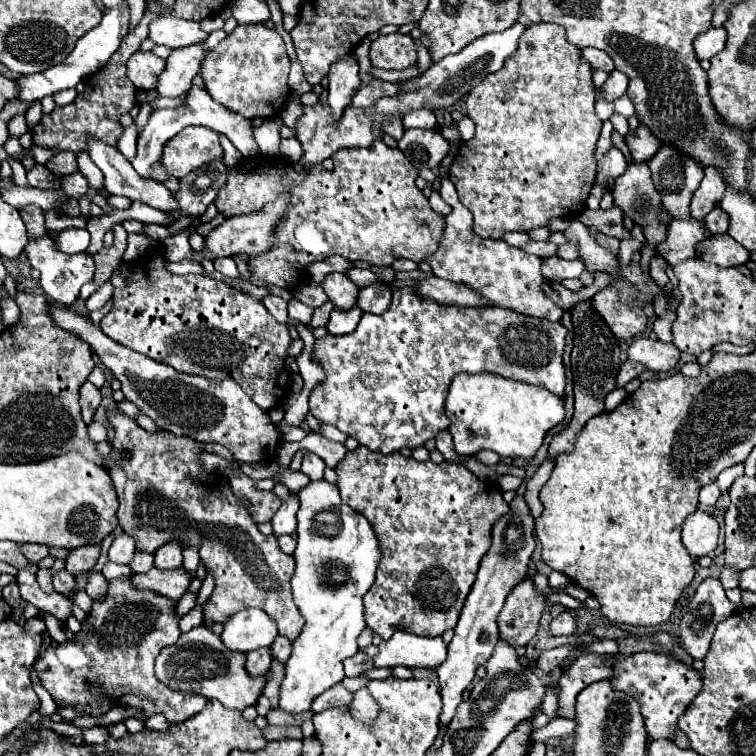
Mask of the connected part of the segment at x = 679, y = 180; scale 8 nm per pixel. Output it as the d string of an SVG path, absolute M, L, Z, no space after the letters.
M663 145L649 161L649 169L667 213L673 219L687 219L691 215L691 197L703 179L703 165L681 151Z

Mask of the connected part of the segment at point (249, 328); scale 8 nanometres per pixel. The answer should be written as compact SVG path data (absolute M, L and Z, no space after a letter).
M151 249L133 263L133 275L123 289L113 293L113 309L101 319L101 331L113 341L149 355L159 363L171 365L175 371L201 375L207 379L233 379L243 391L265 411L275 407L289 391L289 373L285 371L285 351L291 335L283 323L277 323L265 305L251 297L233 291L221 281L203 275L173 275L165 269L161 249Z

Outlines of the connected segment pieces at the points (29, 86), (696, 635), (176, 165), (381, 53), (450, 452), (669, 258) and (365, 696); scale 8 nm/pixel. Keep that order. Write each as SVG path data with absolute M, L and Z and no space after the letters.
M121 5L121 7L115 7L115 9L107 9L107 13L103 15L101 23L91 29L89 33L85 33L75 49L67 55L67 59L43 73L35 73L35 75L25 75L25 77L19 77L15 79L15 87L17 87L17 101L23 101L23 103L31 103L31 101L41 101L43 97L47 95L53 95L53 93L59 93L67 87L75 87L77 83L81 83L83 79L95 75L107 61L109 57L119 49L123 37L127 35L129 31L129 7L127 5Z
M707 577L695 591L695 597L681 619L681 643L693 659L705 659L719 621L731 617L735 605L727 599L719 579Z
M187 127L167 141L163 151L163 167L173 177L183 177L199 165L209 161L223 161L223 149L217 141L217 133L207 127Z
M379 35L371 43L369 59L377 69L407 69L417 65L417 43L411 35Z
M441 431L439 435L437 435L437 449L439 449L439 453L445 457L445 461L449 461L449 463L463 463L467 457L463 457L463 455L457 455L455 453L455 449L453 449L453 439L451 439L451 433L449 431Z
M695 219L671 221L667 241L657 247L657 253L669 263L677 265L689 257L695 257L695 247L705 239L703 227Z
M359 689L349 703L349 711L355 717L355 721L363 721L363 725L373 725L375 717L379 715L377 701L367 693L367 689Z

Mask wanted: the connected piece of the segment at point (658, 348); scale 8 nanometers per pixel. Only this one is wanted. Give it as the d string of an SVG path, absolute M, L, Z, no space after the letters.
M635 339L629 347L629 361L643 363L651 371L669 371L677 365L681 351L673 343L659 339Z

